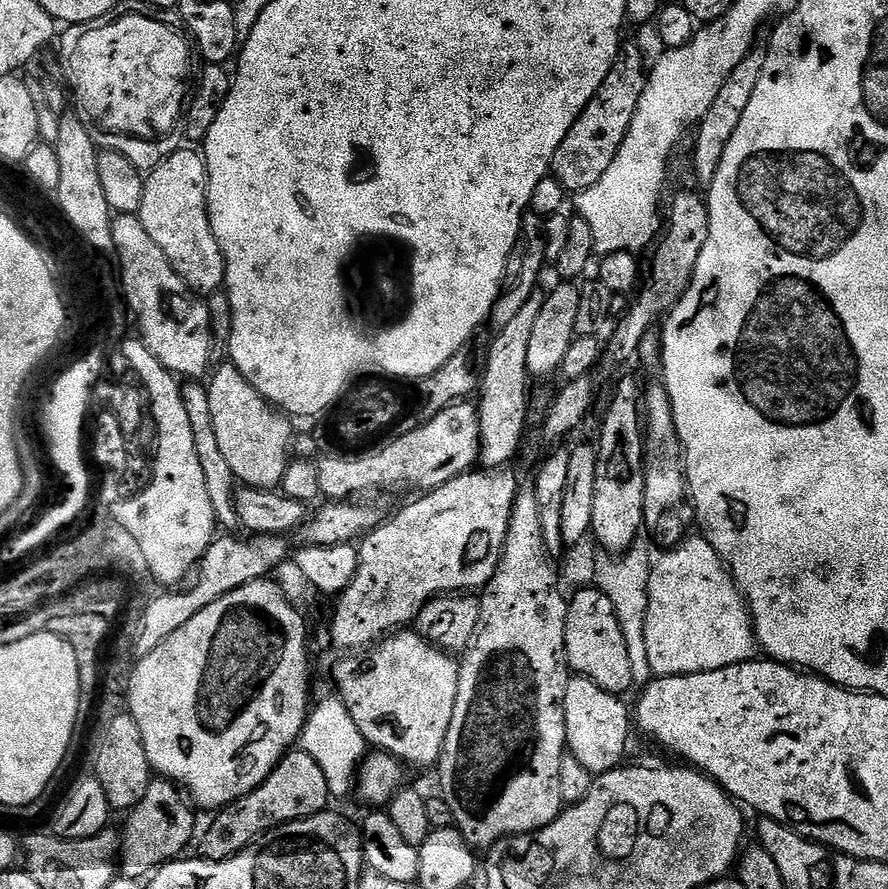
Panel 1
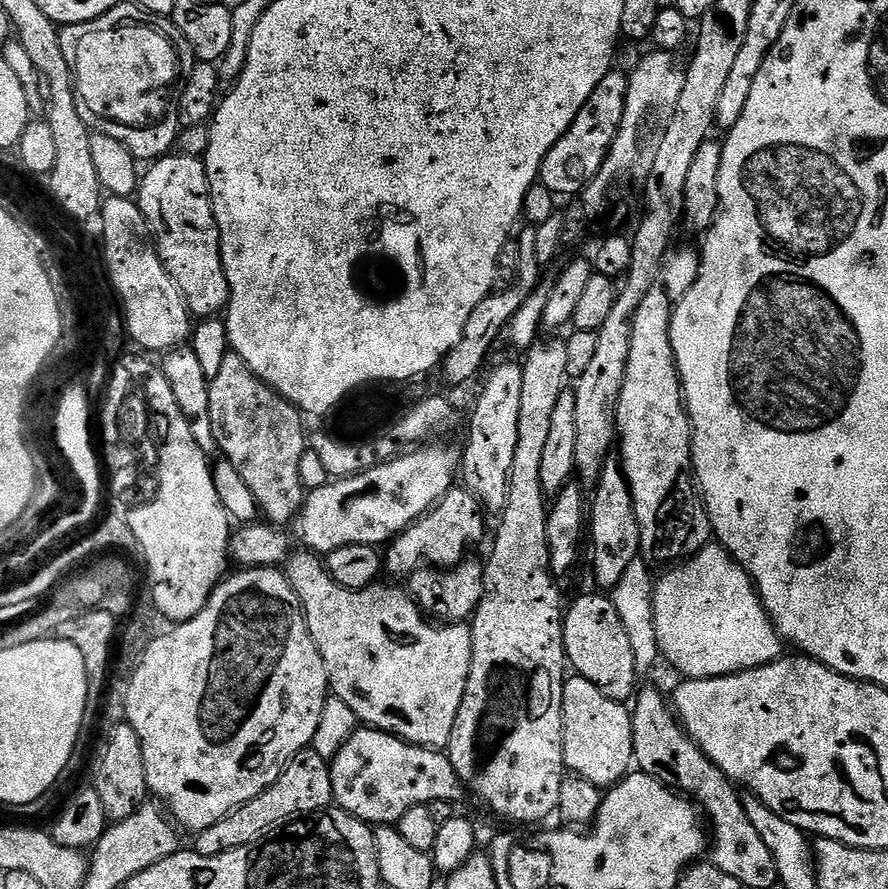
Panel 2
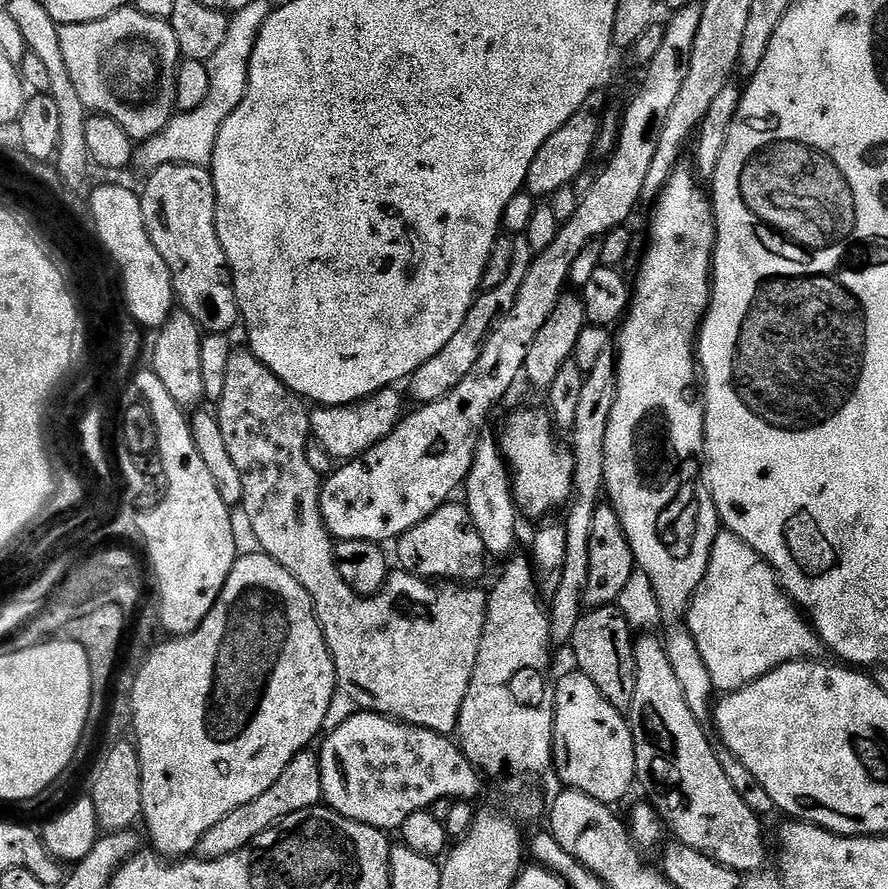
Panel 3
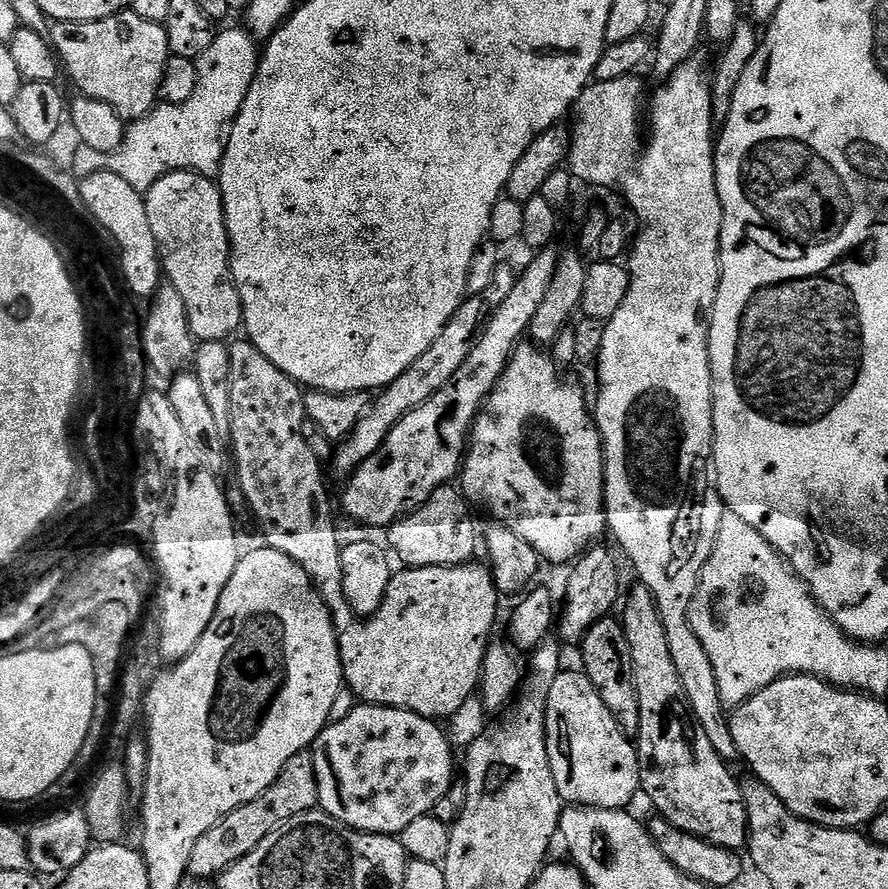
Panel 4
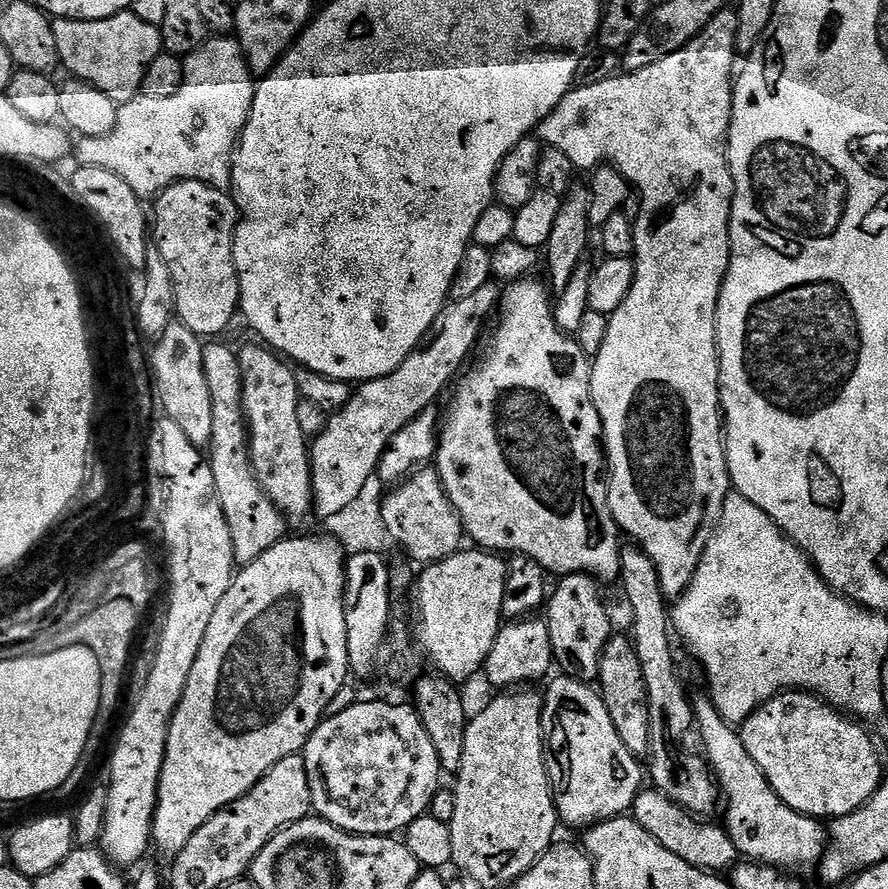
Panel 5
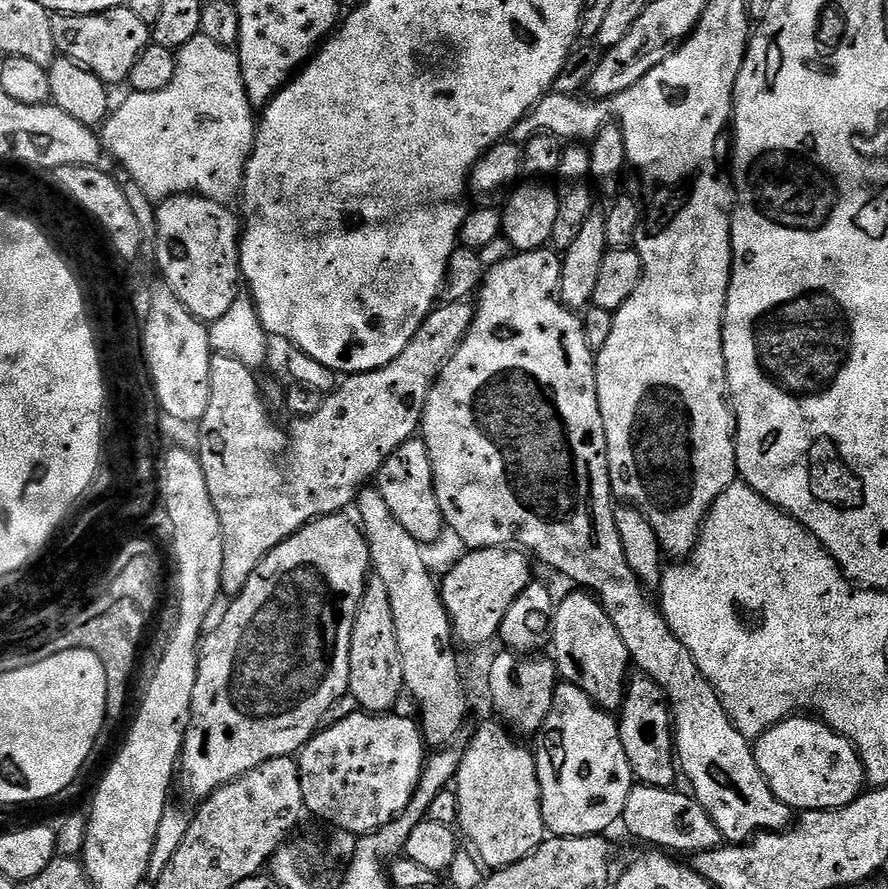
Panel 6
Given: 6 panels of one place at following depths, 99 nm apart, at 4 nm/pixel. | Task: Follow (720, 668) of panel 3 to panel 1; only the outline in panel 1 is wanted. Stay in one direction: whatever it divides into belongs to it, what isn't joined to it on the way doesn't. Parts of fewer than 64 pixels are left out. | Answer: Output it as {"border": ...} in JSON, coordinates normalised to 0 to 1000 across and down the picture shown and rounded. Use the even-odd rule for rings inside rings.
{"border":[[[776,602],[767,612],[743,622],[735,629],[730,656],[727,682],[727,709],[725,730],[732,740],[735,762],[771,760],[800,754],[813,754],[818,749],[838,747],[852,737],[851,710],[847,706],[847,693],[842,688],[832,661],[824,654],[815,633],[809,628],[804,614],[792,602]]]}

